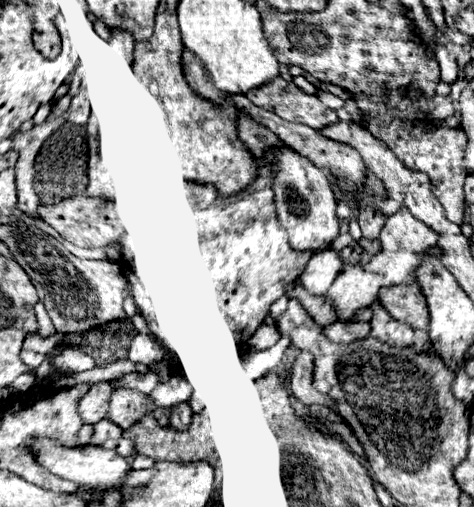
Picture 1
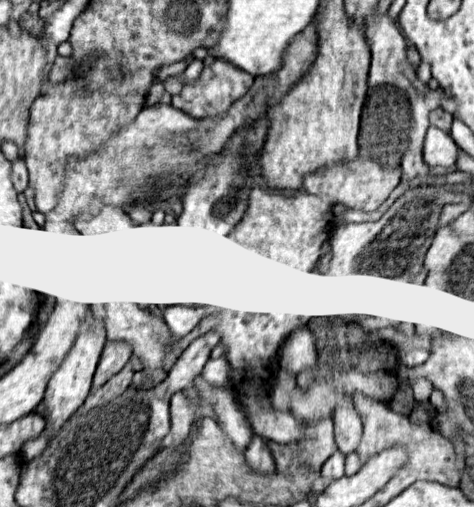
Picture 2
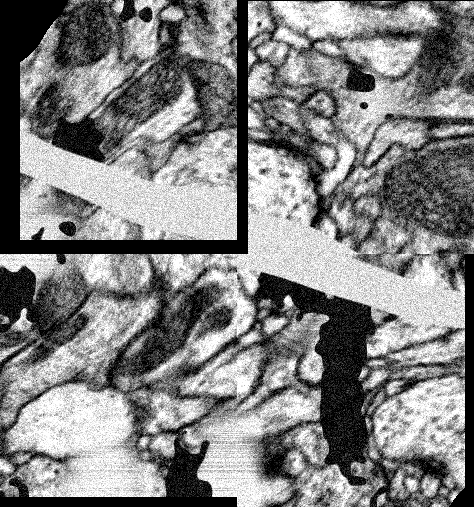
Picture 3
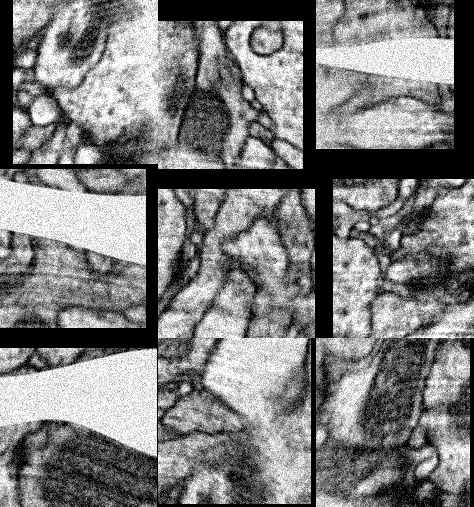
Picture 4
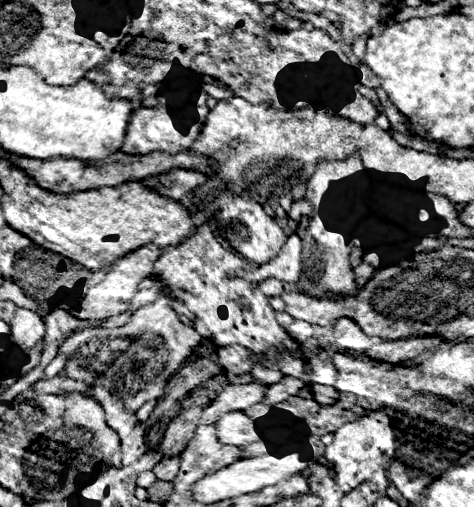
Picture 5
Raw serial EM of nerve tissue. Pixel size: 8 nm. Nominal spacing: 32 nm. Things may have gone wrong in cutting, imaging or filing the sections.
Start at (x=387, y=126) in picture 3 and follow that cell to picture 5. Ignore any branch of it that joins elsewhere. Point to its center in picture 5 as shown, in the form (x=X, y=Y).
(x=348, y=336)

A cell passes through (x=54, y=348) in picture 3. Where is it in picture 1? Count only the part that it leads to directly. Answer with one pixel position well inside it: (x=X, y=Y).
(x=190, y=140)

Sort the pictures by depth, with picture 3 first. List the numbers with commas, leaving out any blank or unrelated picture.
3, 4, 1, 2, 5

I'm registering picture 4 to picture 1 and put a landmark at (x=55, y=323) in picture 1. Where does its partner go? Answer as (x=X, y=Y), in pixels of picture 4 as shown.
(x=407, y=435)

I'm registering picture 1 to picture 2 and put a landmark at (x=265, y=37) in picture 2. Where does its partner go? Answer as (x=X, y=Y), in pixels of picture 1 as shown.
(x=226, y=56)

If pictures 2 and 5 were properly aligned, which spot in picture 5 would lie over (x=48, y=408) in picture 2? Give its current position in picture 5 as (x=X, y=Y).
(x=451, y=213)

